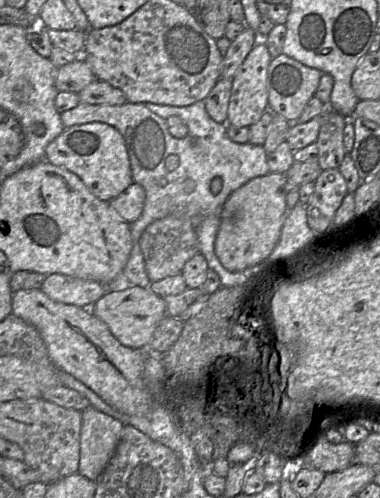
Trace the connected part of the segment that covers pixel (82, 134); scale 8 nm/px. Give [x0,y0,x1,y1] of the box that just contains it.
[45,123,134,202]

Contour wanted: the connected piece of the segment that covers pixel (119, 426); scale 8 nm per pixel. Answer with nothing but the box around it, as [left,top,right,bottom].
[78,405,124,481]

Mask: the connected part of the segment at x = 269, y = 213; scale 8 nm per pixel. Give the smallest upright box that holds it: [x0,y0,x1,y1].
[215,172,289,271]

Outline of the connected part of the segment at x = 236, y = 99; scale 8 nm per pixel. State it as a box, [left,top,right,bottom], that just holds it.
[226,40,272,127]

